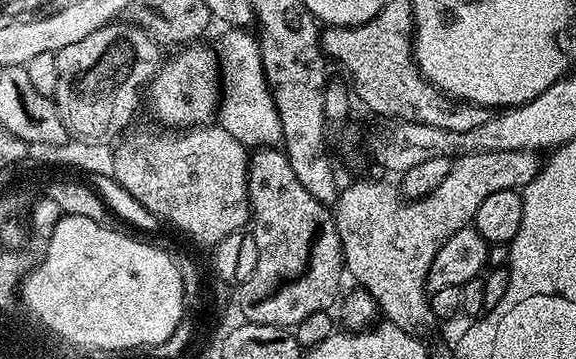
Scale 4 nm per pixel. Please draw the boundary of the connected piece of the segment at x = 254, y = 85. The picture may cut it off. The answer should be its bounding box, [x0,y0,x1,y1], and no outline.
[215,27,282,149]

